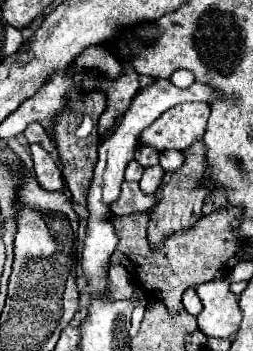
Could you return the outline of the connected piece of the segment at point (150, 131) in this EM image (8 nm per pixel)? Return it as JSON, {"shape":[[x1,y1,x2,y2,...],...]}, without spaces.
{"shape":[[186,102,174,106,172,110,166,110,166,114,156,118,154,124,140,134,140,144,156,146,160,152,170,148,186,150,194,142,202,140,208,116,208,102]]}

